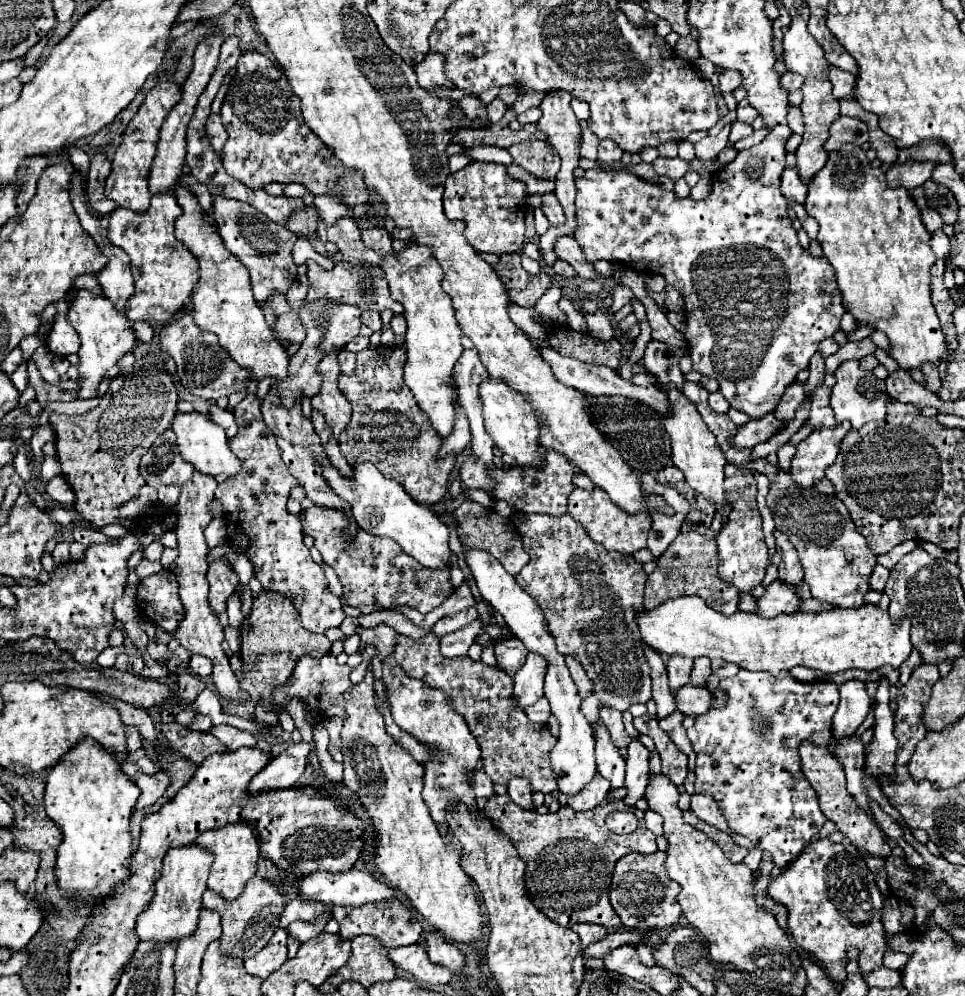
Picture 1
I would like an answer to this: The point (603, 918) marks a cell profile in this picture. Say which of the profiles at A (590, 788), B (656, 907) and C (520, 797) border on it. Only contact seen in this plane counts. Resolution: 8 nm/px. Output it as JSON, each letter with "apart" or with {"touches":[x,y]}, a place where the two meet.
{"A":{"touches":[584,810]},"B":{"touches":[611,879]},"C":{"touches":[518,804]}}

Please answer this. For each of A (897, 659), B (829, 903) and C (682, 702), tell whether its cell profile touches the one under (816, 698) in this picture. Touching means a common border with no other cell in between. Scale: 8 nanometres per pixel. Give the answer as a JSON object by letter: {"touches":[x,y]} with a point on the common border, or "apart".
{"A":{"touches":[760,671]},"B":{"touches":[800,852]},"C":{"touches":[708,708]}}

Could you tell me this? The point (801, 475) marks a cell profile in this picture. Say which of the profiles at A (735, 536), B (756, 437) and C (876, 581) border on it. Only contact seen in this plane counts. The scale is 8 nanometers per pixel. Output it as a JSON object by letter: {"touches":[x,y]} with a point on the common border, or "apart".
{"A":"apart","B":"apart","C":"apart"}

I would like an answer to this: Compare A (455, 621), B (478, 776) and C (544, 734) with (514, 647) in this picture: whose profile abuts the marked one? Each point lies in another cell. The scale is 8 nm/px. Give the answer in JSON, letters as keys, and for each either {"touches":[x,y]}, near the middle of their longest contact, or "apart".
{"A":"apart","B":"apart","C":{"touches":[504,671]}}

